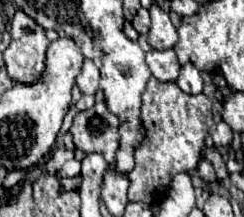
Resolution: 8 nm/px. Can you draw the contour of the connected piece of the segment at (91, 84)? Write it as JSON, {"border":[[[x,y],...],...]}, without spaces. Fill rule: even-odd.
{"border":[[[83,61],[83,67],[77,75],[77,85],[81,89],[81,93],[85,95],[95,95],[99,89],[99,69],[95,67],[93,61]]]}

